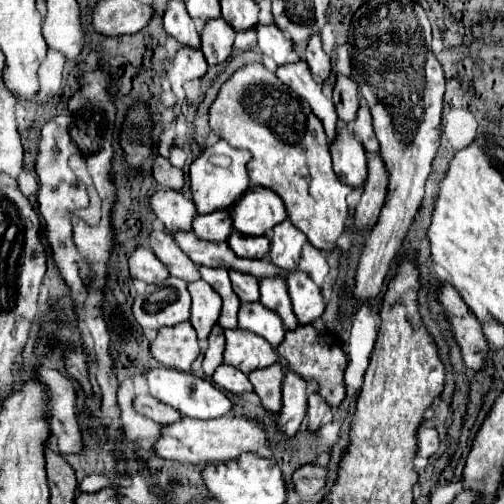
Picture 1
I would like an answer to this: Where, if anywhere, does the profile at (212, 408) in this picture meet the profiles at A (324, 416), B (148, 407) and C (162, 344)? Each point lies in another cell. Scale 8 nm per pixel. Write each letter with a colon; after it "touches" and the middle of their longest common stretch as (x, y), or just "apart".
A: apart
B: touches (165, 403)
C: touches (174, 368)

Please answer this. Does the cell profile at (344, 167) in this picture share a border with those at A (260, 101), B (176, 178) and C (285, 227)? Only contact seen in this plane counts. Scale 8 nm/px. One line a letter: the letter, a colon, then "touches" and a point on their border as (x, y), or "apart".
A: touches (334, 170)
B: apart
C: apart

